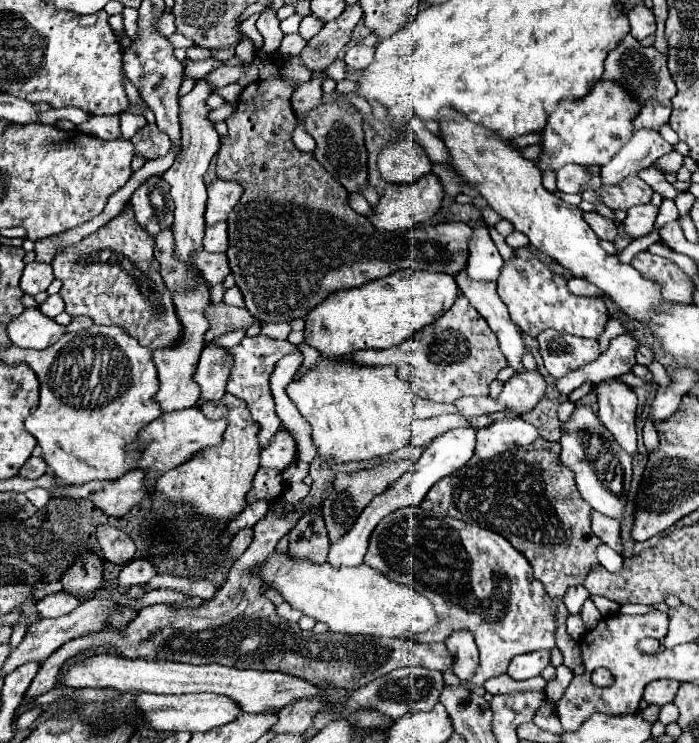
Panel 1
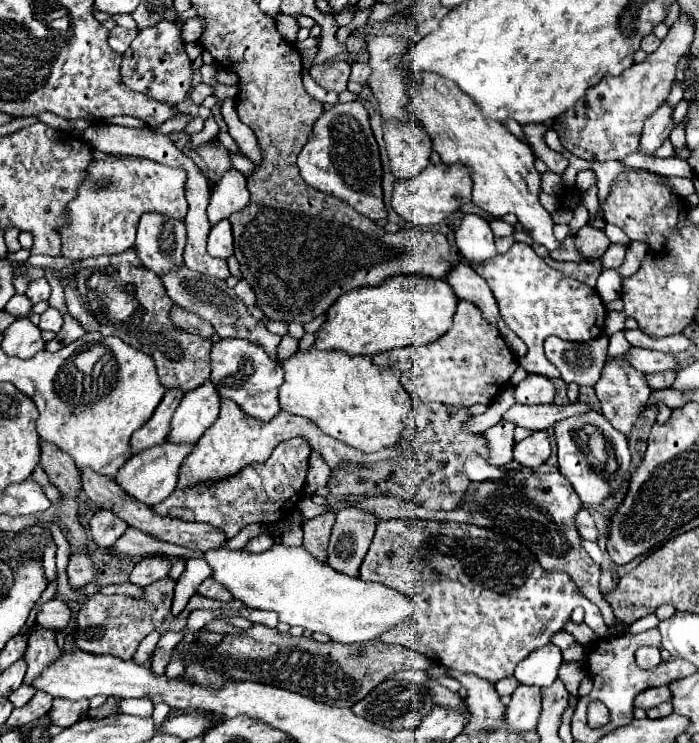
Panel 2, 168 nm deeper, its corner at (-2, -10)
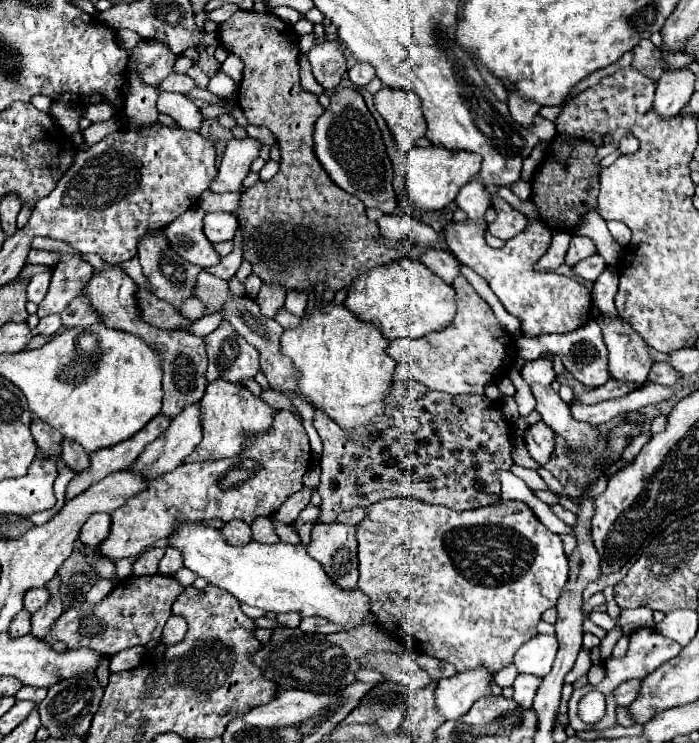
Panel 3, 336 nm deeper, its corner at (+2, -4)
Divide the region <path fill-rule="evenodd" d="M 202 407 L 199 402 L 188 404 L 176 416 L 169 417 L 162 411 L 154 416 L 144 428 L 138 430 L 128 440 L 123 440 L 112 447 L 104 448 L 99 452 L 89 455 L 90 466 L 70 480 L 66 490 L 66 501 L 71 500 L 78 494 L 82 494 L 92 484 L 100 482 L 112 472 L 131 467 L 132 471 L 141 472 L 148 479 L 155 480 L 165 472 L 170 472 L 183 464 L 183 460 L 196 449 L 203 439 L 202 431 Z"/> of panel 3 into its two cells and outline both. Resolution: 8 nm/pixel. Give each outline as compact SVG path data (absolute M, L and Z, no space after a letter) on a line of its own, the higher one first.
M199 402L188 404L176 416L171 417L170 425L154 442L147 444L137 460L131 465L132 471L141 472L148 479L155 480L165 472L170 472L183 464L183 460L196 449L203 439L202 407Z
M160 411L144 428L138 430L128 440L123 440L119 444L114 444L112 447L104 448L89 455L91 465L85 472L75 474L70 480L65 492L65 500L71 500L78 494L82 494L88 487L92 487L92 484L100 482L112 472L131 467L134 461L142 454L147 444L154 442L156 438L160 437L168 429L170 419L171 417Z

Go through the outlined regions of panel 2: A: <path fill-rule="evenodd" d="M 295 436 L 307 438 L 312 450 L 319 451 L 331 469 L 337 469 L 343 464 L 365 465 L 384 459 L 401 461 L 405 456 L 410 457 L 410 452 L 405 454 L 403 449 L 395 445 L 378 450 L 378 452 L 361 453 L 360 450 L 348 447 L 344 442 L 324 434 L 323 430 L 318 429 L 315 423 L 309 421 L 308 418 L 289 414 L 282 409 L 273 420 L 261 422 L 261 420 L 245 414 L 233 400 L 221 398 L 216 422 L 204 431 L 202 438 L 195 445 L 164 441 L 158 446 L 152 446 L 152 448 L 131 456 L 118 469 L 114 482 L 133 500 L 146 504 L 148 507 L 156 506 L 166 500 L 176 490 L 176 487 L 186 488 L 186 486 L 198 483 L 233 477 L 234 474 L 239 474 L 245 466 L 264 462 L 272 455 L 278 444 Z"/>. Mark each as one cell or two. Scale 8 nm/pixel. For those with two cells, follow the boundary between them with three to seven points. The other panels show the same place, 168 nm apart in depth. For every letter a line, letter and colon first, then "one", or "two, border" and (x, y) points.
A: two, border (195, 445), (194, 449), (179, 464), (176, 480), (177, 486)

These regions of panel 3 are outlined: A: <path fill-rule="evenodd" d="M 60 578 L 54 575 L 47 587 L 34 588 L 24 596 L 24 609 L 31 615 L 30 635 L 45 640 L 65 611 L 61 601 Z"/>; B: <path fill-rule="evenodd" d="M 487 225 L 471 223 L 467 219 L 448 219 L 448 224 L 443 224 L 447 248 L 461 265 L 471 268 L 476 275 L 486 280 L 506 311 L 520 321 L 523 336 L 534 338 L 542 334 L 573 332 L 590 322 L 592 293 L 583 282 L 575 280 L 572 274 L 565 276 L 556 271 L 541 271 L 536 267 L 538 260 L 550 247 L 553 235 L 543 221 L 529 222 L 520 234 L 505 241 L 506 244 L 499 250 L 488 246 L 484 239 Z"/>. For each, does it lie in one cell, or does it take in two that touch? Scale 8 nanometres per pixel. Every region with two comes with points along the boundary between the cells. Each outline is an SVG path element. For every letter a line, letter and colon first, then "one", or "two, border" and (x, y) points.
A: two, border (48, 587), (50, 601), (46, 606), (36, 610), (31, 615)
B: one

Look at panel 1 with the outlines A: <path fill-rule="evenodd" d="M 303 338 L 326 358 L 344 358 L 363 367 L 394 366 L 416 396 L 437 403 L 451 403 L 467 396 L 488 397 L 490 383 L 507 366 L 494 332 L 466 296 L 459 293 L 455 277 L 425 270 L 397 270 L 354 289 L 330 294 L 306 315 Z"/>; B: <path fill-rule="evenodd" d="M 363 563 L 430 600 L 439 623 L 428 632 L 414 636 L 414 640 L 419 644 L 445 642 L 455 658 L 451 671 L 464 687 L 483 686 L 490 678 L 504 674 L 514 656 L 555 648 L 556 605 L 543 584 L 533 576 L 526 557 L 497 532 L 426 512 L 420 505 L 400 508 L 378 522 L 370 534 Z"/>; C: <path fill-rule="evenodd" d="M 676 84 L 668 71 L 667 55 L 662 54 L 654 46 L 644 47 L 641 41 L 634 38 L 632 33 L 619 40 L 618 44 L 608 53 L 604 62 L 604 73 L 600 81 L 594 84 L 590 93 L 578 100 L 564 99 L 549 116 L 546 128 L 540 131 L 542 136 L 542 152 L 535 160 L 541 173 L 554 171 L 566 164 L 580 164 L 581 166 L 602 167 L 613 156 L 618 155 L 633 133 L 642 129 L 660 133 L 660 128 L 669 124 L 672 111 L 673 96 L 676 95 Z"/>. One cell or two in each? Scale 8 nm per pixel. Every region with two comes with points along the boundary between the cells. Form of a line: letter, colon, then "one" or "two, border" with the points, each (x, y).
A: two, border (459, 293), (446, 311), (397, 345), (384, 348), (358, 349), (346, 358)
B: two, border (445, 641), (458, 629), (468, 630), (474, 638), (478, 662), (472, 674), (462, 682)
C: two, border (600, 80), (616, 81), (638, 105), (637, 112), (631, 119), (631, 130), (633, 132)

